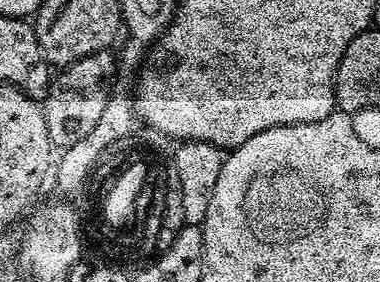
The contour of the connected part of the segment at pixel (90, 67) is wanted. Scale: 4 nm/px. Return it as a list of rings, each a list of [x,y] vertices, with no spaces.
[[[109,49],[97,50],[71,62],[69,66],[61,67],[53,75],[50,90],[41,103],[51,147],[65,148],[76,144],[76,140],[84,140],[84,136],[88,136],[88,132],[92,132],[92,128],[99,122],[116,86],[114,73],[120,70],[119,59],[115,55],[113,58],[110,53]]]

